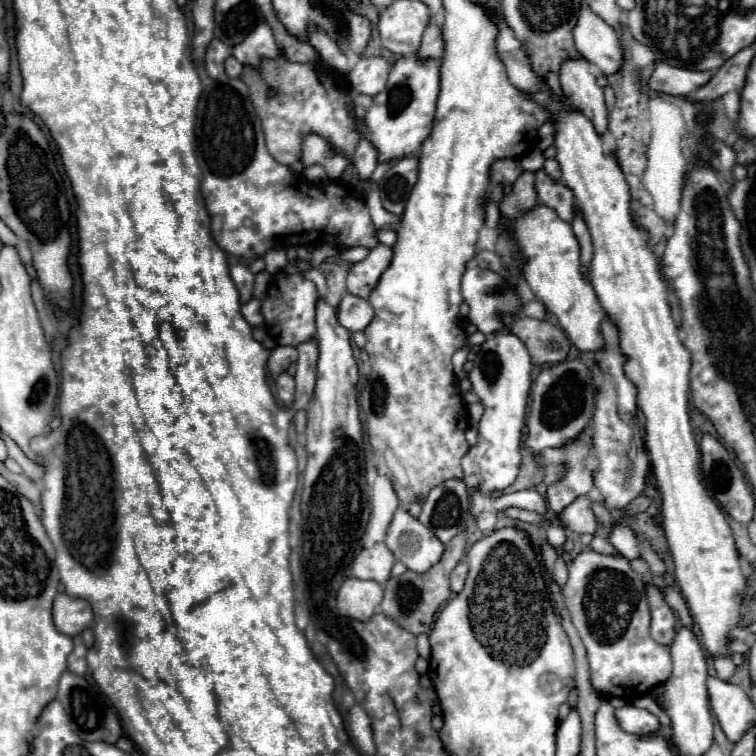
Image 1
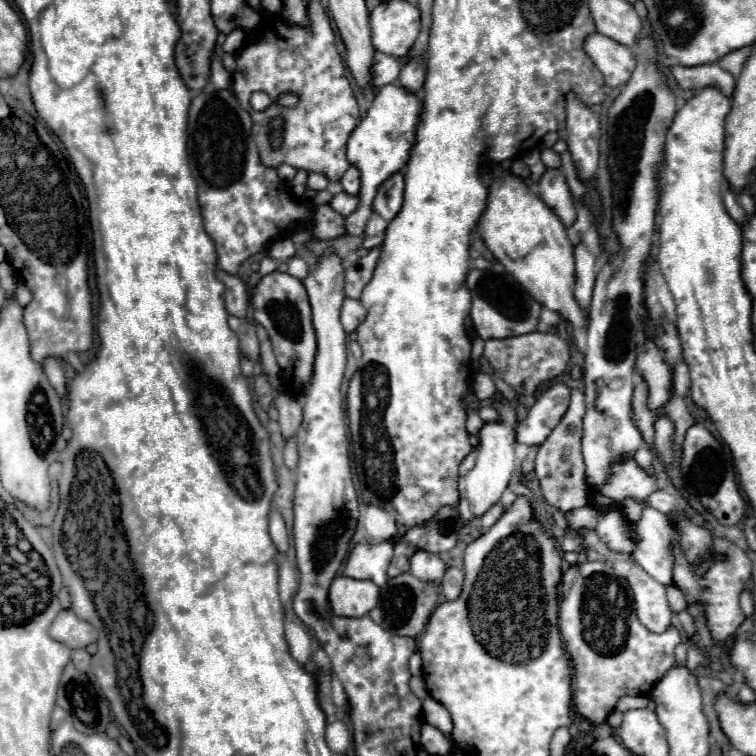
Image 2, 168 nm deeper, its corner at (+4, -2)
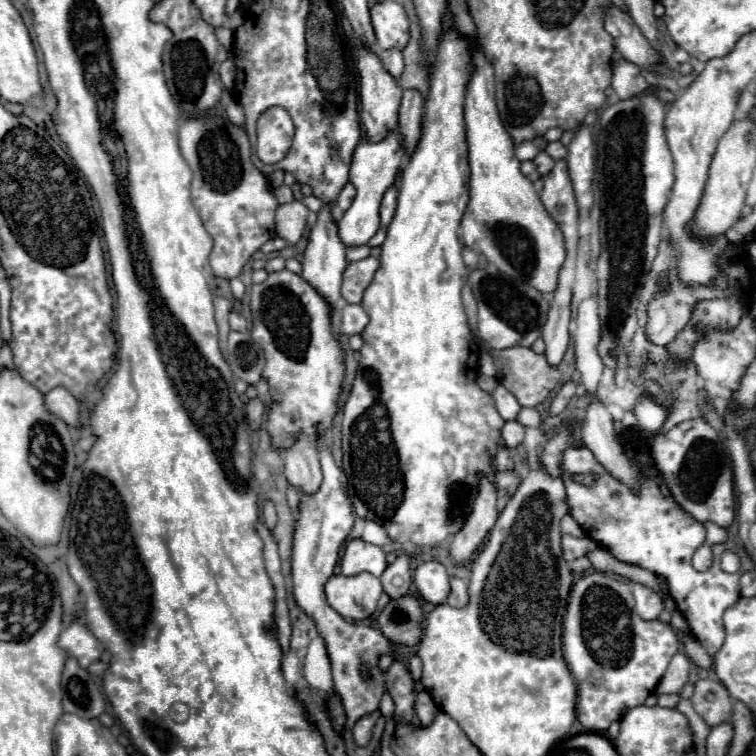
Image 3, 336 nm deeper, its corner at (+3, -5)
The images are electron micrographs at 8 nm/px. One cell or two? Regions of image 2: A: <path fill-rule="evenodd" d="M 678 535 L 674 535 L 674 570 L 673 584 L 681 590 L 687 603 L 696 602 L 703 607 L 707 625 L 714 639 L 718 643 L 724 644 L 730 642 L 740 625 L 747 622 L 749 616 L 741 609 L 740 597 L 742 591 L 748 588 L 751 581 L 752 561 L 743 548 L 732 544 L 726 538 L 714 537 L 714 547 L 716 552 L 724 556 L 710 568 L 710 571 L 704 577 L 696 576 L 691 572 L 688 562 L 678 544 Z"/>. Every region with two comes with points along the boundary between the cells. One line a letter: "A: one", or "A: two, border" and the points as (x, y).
A: one

